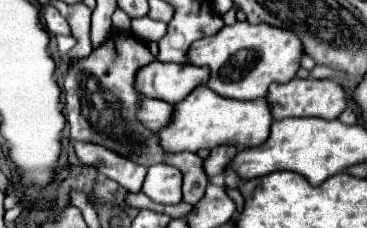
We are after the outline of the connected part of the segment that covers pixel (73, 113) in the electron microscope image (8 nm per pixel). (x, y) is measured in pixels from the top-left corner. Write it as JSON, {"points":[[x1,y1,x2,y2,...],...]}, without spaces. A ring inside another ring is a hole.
{"points":[[111,35,107,45,93,51,87,59,71,65,65,75,65,119,69,123,71,139,95,143,115,151,117,155,150,167,157,163,169,163,181,169,183,175,182,201,195,205,207,189,209,179,201,169,201,159,197,153,181,151,181,153,167,153,159,145,159,137,155,131,143,127,137,119,137,109,141,103,141,93,135,89,135,75,141,67,153,63,155,57,147,49,147,45,133,35]]}

